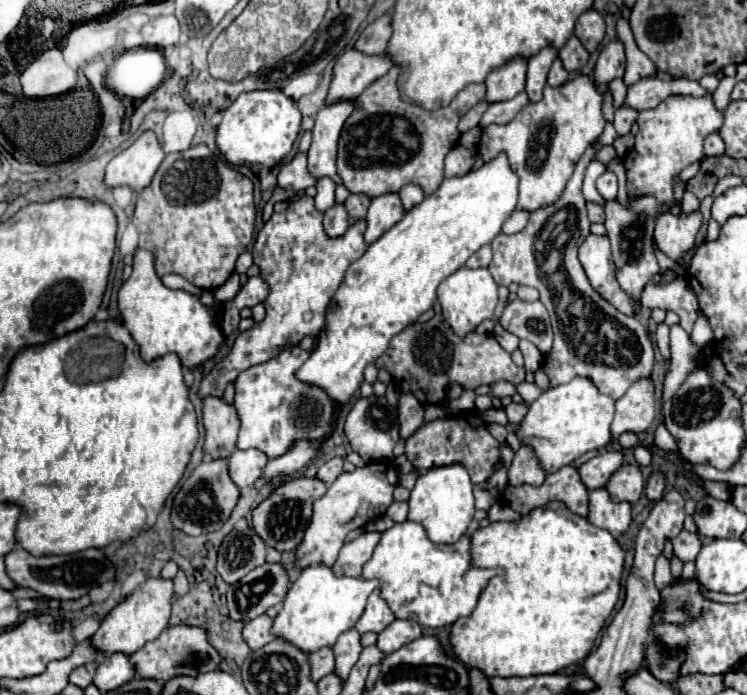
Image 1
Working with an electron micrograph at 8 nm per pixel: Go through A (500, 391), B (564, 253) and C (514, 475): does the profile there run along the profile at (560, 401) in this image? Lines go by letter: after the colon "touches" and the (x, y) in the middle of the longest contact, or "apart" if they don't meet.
A: apart
B: touches (591, 381)
C: touches (535, 455)

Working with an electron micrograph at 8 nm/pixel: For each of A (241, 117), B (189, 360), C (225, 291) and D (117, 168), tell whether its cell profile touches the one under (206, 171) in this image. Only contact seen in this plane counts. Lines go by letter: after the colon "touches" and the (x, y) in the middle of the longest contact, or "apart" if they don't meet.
A: touches (226, 161)
B: touches (154, 260)
C: touches (223, 282)
D: touches (154, 174)

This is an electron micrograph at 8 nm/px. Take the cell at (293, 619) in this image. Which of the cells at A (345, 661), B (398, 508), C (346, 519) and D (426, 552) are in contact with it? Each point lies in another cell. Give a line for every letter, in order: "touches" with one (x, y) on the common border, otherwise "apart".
A: touches (341, 634)
B: apart
C: touches (318, 563)
D: touches (372, 578)

